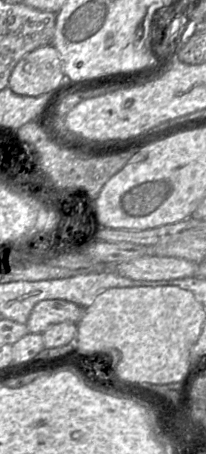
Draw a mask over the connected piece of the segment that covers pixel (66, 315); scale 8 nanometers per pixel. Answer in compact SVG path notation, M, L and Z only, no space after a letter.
M43 300L32 309L26 326L29 333L43 334L50 326L61 322L78 323L84 309L67 300Z

